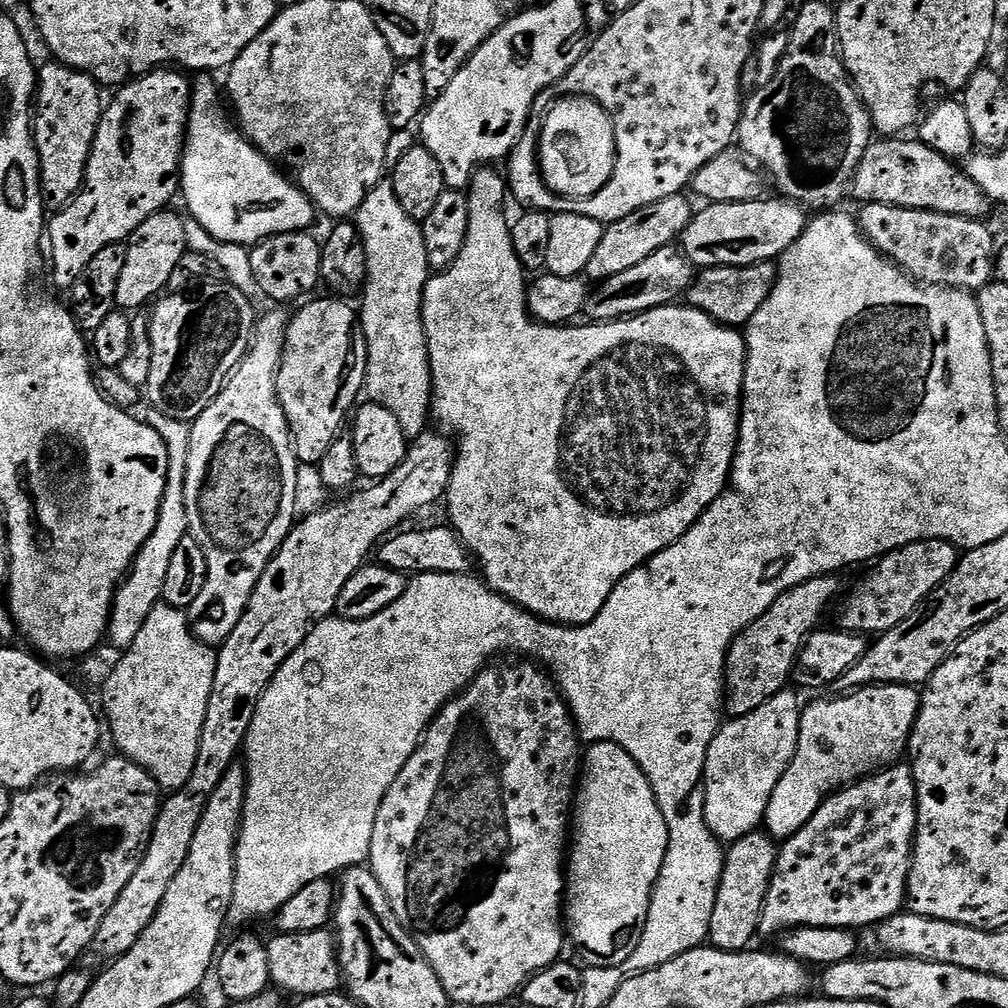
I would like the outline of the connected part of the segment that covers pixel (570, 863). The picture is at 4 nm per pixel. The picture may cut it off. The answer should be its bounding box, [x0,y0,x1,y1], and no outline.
[566,740,669,968]

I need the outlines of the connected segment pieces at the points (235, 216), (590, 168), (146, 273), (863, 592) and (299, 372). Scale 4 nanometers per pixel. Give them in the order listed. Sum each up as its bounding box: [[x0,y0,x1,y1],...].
[[180,74,318,246],[540,96,616,197],[116,211,190,310],[839,540,960,634],[276,299,368,466]]

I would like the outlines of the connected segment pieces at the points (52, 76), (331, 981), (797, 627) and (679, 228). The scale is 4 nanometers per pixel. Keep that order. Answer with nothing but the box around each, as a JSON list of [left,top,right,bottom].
[[34,62,105,210],[267,928,342,998],[724,575,841,717],[587,194,694,282]]

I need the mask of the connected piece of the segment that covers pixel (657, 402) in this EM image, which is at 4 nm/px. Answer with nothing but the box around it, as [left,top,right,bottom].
[424,166,748,626]

